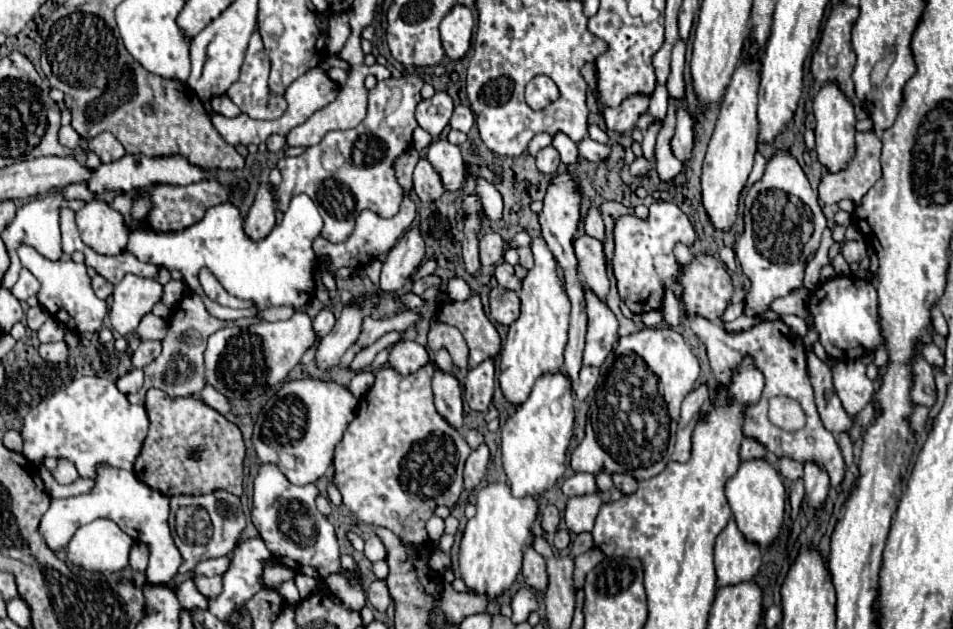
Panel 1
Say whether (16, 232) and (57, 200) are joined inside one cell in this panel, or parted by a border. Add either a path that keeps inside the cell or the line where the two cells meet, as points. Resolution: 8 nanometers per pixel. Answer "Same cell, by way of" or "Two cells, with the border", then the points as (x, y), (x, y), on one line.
Same cell, by way of (16, 227)

